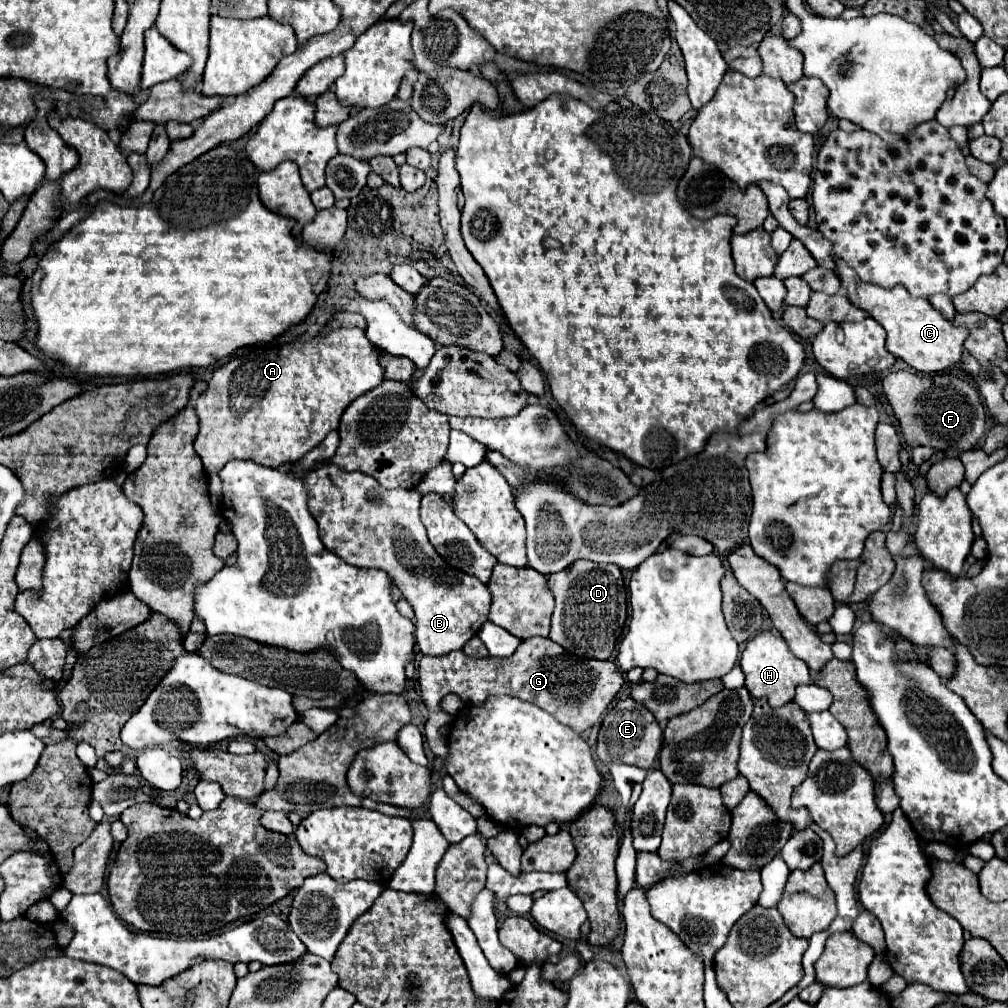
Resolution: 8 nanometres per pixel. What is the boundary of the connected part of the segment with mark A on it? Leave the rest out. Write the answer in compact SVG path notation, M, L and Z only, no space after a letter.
M336 329L324 337L282 347L252 347L218 367L208 381L208 391L198 397L196 413L200 419L200 433L194 441L194 449L206 473L218 473L232 459L250 459L272 469L282 463L296 463L330 431L338 429L344 409L354 399L378 387L382 379L384 369L378 363L378 349L368 341L362 329Z

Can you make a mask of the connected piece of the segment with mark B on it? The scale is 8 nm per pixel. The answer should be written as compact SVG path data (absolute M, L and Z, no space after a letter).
M324 463L312 469L304 479L308 491L308 511L316 519L320 527L320 539L324 547L336 555L340 555L346 563L356 567L374 567L386 571L404 599L412 605L416 613L416 645L422 655L446 655L450 651L462 649L466 641L470 641L480 627L488 621L490 611L490 591L484 583L480 583L474 575L460 573L446 563L442 565L442 557L430 545L426 537L426 529L420 521L418 507L422 493L418 489L384 489L378 481L360 471L344 471L334 463Z

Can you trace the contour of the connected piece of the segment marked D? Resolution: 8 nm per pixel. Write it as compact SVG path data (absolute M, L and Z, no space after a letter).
M576 561L564 571L548 577L548 587L556 599L552 613L550 639L568 653L584 659L608 659L626 623L626 587L616 565L598 565L592 561Z

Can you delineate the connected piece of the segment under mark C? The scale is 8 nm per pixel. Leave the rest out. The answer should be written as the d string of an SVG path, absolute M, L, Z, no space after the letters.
M838 259L838 277L842 281L842 287L848 291L848 299L870 313L888 333L886 349L894 355L906 361L910 367L914 367L918 373L942 373L948 367L956 365L962 357L962 343L968 337L968 331L964 327L956 327L952 321L948 321L940 311L932 307L932 303L926 297L912 297L904 285L896 285L894 289L882 289L872 283L864 283L852 267L846 267L844 261Z

